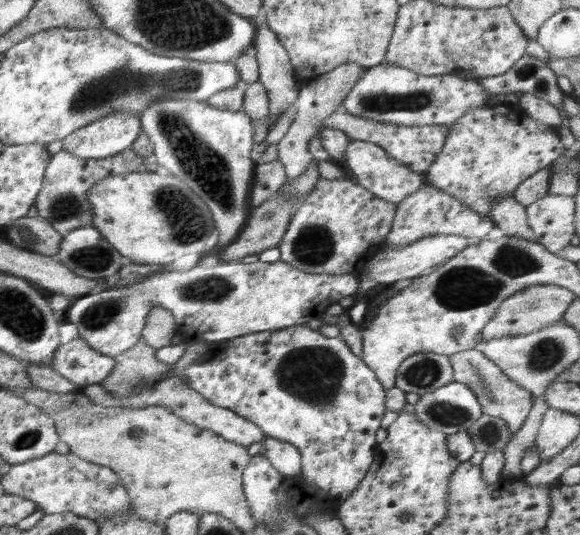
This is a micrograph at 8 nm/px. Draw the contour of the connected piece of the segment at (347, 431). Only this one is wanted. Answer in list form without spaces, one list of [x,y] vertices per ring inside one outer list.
[[[302,324],[271,332],[251,333],[248,336],[237,337],[232,340],[223,340],[220,344],[210,347],[207,355],[198,363],[195,362],[185,369],[183,379],[185,378],[188,379],[190,388],[197,390],[211,405],[225,407],[233,413],[248,419],[268,437],[292,443],[301,454],[302,471],[300,475],[303,477],[305,484],[311,484],[314,488],[325,491],[334,499],[336,507],[339,507],[356,490],[365,472],[372,464],[373,449],[378,445],[376,439],[377,429],[381,428],[383,414],[388,411],[385,405],[387,392],[385,386],[381,385],[381,382],[377,379],[375,372],[365,365],[361,357],[351,353],[349,346],[340,337],[324,337],[319,331],[313,331],[313,329],[309,329],[305,324]]]

